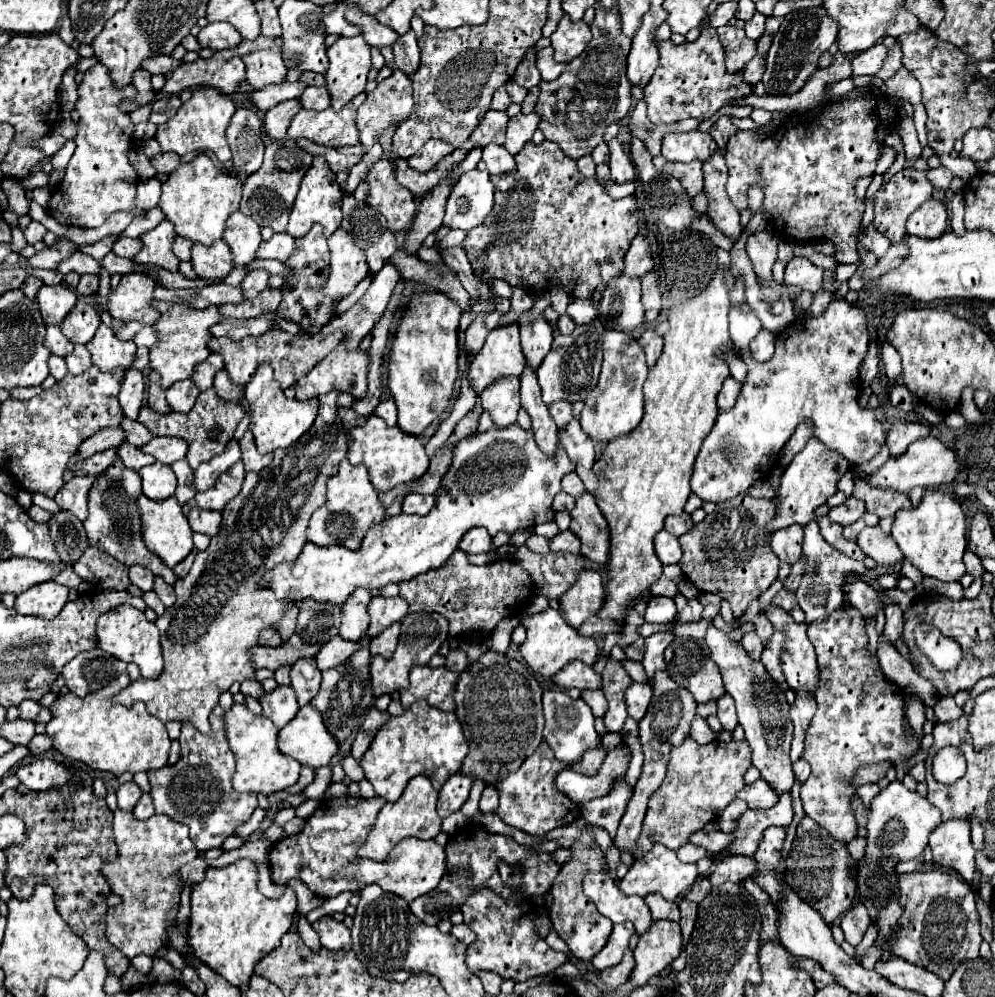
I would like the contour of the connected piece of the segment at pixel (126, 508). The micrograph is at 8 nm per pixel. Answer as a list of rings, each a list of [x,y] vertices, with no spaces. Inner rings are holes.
[[[117,458],[109,470],[105,470],[91,486],[89,490],[89,516],[83,522],[87,530],[89,544],[99,548],[101,552],[107,552],[109,556],[117,558],[125,566],[145,566],[149,568],[155,576],[161,576],[167,584],[175,586],[175,572],[159,560],[153,552],[149,552],[143,544],[141,538],[141,518],[137,512],[137,500],[141,496],[141,478],[135,470],[129,470],[123,466],[123,462]]]

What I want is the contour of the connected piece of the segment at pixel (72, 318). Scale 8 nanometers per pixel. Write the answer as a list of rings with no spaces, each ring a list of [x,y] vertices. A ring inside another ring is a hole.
[[[77,302],[75,308],[67,314],[67,320],[63,320],[61,330],[73,344],[87,344],[95,336],[99,324],[101,318],[97,308],[93,304]]]

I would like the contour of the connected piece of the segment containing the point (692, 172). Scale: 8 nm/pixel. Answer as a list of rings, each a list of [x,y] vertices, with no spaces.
[[[655,156],[653,164],[657,166],[657,170],[677,178],[689,198],[695,198],[703,190],[703,172],[701,172],[699,160],[693,160],[689,164],[681,164],[681,162],[669,162],[663,156]]]

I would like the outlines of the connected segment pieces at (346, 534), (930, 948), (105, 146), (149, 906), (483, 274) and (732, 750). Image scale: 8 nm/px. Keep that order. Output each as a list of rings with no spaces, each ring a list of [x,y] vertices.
[[[341,460],[339,472],[331,476],[327,482],[327,500],[325,504],[313,512],[309,528],[307,528],[307,540],[317,544],[317,546],[335,546],[341,544],[351,550],[361,548],[361,540],[365,532],[383,516],[383,506],[379,504],[377,490],[369,482],[367,468],[363,464],[353,466],[349,460]]]
[[[939,868],[931,872],[911,872],[899,876],[899,904],[903,904],[903,920],[899,920],[899,936],[891,944],[895,956],[935,972],[941,980],[949,980],[955,968],[979,956],[979,912],[975,888],[959,876]]]
[[[99,62],[85,72],[75,104],[75,110],[81,116],[75,136],[77,150],[67,164],[63,182],[53,188],[53,196],[45,206],[49,216],[61,226],[99,228],[113,212],[131,210],[137,188],[137,172],[127,160],[127,150],[131,146],[135,126],[129,120],[129,114],[119,110],[119,100],[133,100],[135,96],[137,92],[131,86],[115,88],[107,68]]]
[[[115,812],[113,820],[115,842],[119,846],[119,858],[109,866],[103,866],[113,894],[121,896],[121,904],[108,908],[105,916],[107,940],[123,952],[127,958],[139,954],[153,956],[169,942],[169,930],[175,926],[175,914],[179,910],[179,894],[183,884],[177,870],[197,858],[197,850],[191,844],[189,828],[171,820],[169,816],[151,816],[139,822],[131,812]]]
[[[547,140],[539,146],[527,142],[515,156],[515,162],[517,166],[513,172],[491,176],[491,182],[495,184],[495,208],[479,228],[467,232],[461,244],[471,262],[473,274],[485,284],[493,278],[501,278],[531,294],[547,294],[553,288],[561,288],[569,296],[591,298],[599,284],[607,284],[623,270],[625,252],[639,232],[635,196],[613,200],[595,178],[583,176],[576,161],[566,156],[557,144]]]
[[[687,738],[681,746],[673,748],[667,776],[649,800],[647,816],[639,834],[639,844],[635,844],[633,858],[643,858],[653,848],[653,844],[663,844],[665,848],[677,850],[687,842],[689,834],[701,830],[707,822],[717,820],[721,812],[735,800],[737,792],[745,786],[743,776],[749,766],[751,748],[747,742],[715,740],[701,746],[693,738]]]

